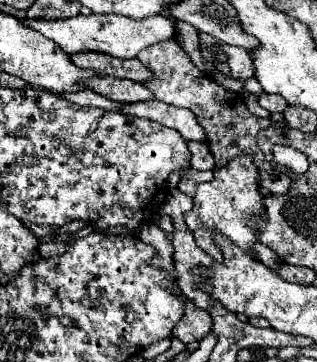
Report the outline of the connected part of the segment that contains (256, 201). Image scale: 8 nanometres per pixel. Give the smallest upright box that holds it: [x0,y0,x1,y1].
[184,155,262,259]

